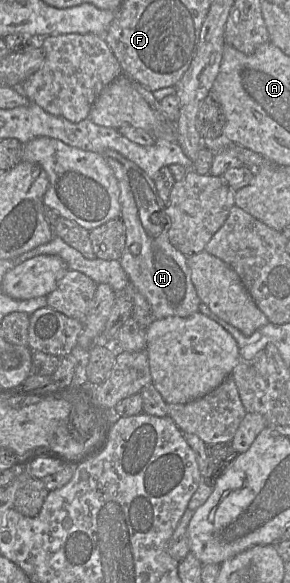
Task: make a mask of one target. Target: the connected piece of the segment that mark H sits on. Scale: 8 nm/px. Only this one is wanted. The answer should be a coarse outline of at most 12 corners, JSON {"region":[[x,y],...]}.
{"region":[[115,150],[120,263],[154,320],[201,300],[153,179]]}

